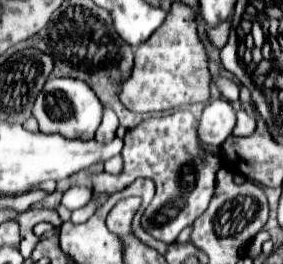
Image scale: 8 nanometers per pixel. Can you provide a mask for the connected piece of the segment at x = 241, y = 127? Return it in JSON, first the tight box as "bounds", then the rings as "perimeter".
{"bounds":[232,108,256,136],"perimeter":[[[242,108],[236,112],[236,116],[238,116],[238,122],[236,122],[232,134],[234,136],[248,136],[248,134],[252,134],[254,128],[256,128],[256,120],[250,114],[246,114]]]}

